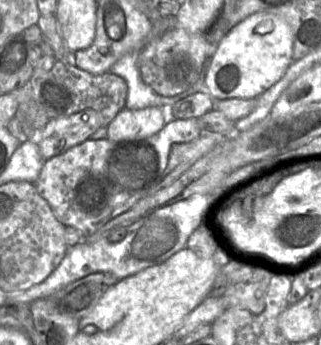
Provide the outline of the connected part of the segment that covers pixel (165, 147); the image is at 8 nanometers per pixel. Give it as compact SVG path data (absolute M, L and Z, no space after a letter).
M198 118L171 119L156 134L141 140L111 141L87 139L66 152L45 161L35 183L38 193L48 202L55 217L66 227L78 229L84 237L94 234L116 216L152 193L152 188L167 167L172 146L195 140L203 133Z

